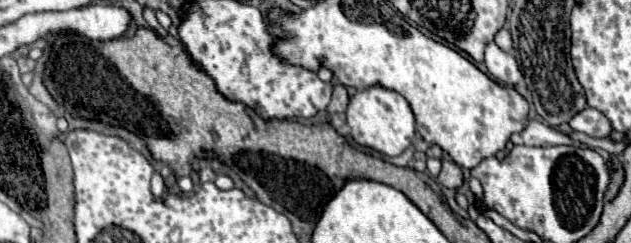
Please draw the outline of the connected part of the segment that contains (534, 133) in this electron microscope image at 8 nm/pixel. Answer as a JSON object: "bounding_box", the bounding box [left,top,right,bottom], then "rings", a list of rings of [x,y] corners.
{"bounding_box":[511,120,575,146],"rings":[[[531,120],[525,126],[525,130],[521,134],[513,134],[511,140],[513,144],[525,144],[525,146],[561,146],[561,144],[573,146],[575,144],[575,140],[569,134],[537,120]]]}

